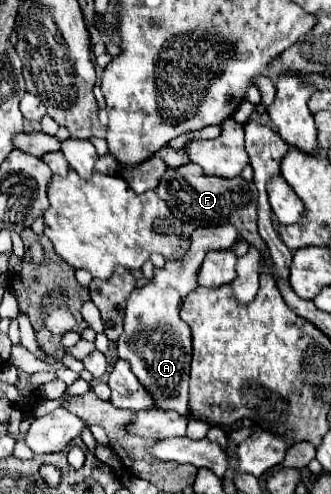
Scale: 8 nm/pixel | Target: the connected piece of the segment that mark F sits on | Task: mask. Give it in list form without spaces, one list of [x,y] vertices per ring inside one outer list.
[[[186,164],[186,166],[178,166],[178,168],[168,168],[166,174],[162,176],[158,188],[186,188],[186,190],[182,190],[182,204],[166,204],[174,216],[178,216],[184,222],[194,222],[198,226],[216,226],[218,222],[230,222],[232,226],[238,228],[240,236],[248,244],[256,246],[268,258],[270,272],[274,274],[270,254],[268,254],[266,244],[260,238],[258,228],[256,228],[258,192],[254,190],[252,182],[246,182],[242,176],[234,176],[230,180],[218,178],[218,176],[208,176],[202,172],[202,168],[198,164]]]

